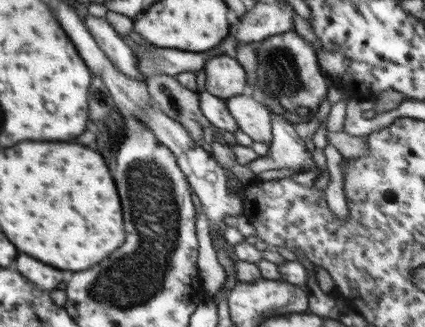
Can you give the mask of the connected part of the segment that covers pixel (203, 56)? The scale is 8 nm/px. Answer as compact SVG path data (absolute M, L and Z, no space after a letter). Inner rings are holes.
M133 46L139 71L144 81L153 74L176 76L184 71L197 72L205 67L206 61L224 53L224 47L214 47L204 52L181 51L173 48L145 48Z

